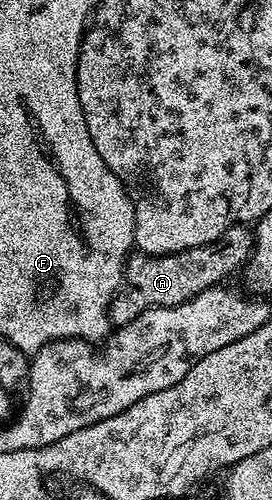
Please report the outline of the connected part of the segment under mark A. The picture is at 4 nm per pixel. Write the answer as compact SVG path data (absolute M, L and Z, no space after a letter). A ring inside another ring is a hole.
M233 224L219 240L213 240L211 244L169 252L167 256L131 255L126 262L128 286L123 287L110 303L111 323L116 326L130 324L149 308L171 308L196 298L204 290L229 281L226 279L245 265L253 251L253 231L247 225Z

